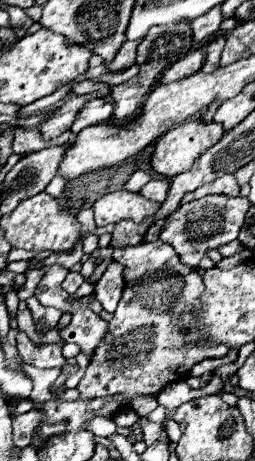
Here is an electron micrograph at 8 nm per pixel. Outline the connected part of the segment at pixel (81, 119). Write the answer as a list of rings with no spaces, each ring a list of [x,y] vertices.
[[[96,98],[92,102],[88,102],[88,106],[84,106],[84,110],[76,116],[76,122],[72,124],[72,132],[78,134],[82,128],[86,126],[94,126],[100,122],[108,122],[112,118],[114,112],[114,102],[108,98]]]

